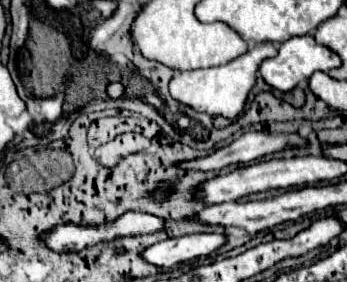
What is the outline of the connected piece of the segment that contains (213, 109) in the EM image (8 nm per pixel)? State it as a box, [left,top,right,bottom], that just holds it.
[170,41,278,119]

